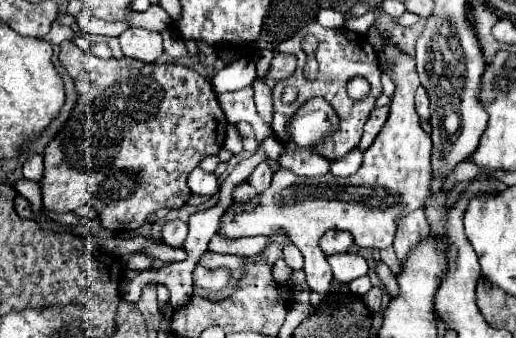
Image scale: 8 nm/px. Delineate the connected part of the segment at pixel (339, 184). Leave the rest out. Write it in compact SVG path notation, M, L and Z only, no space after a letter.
M385 37L383 51L393 63L393 83L395 95L391 97L391 113L383 129L379 131L373 145L363 153L361 169L345 179L337 179L333 173L321 175L317 179L301 179L291 171L277 169L273 173L271 185L255 195L247 203L231 203L221 221L217 235L225 239L241 237L271 237L277 231L285 231L289 241L299 247L305 257L305 277L311 291L325 295L333 279L326 255L319 247L319 237L329 229L349 231L355 245L387 249L395 239L397 219L409 211L425 205L425 195L429 193L429 157L431 157L431 137L421 129L421 121L415 113L413 95L419 87L419 75L415 71L415 59L399 51Z

